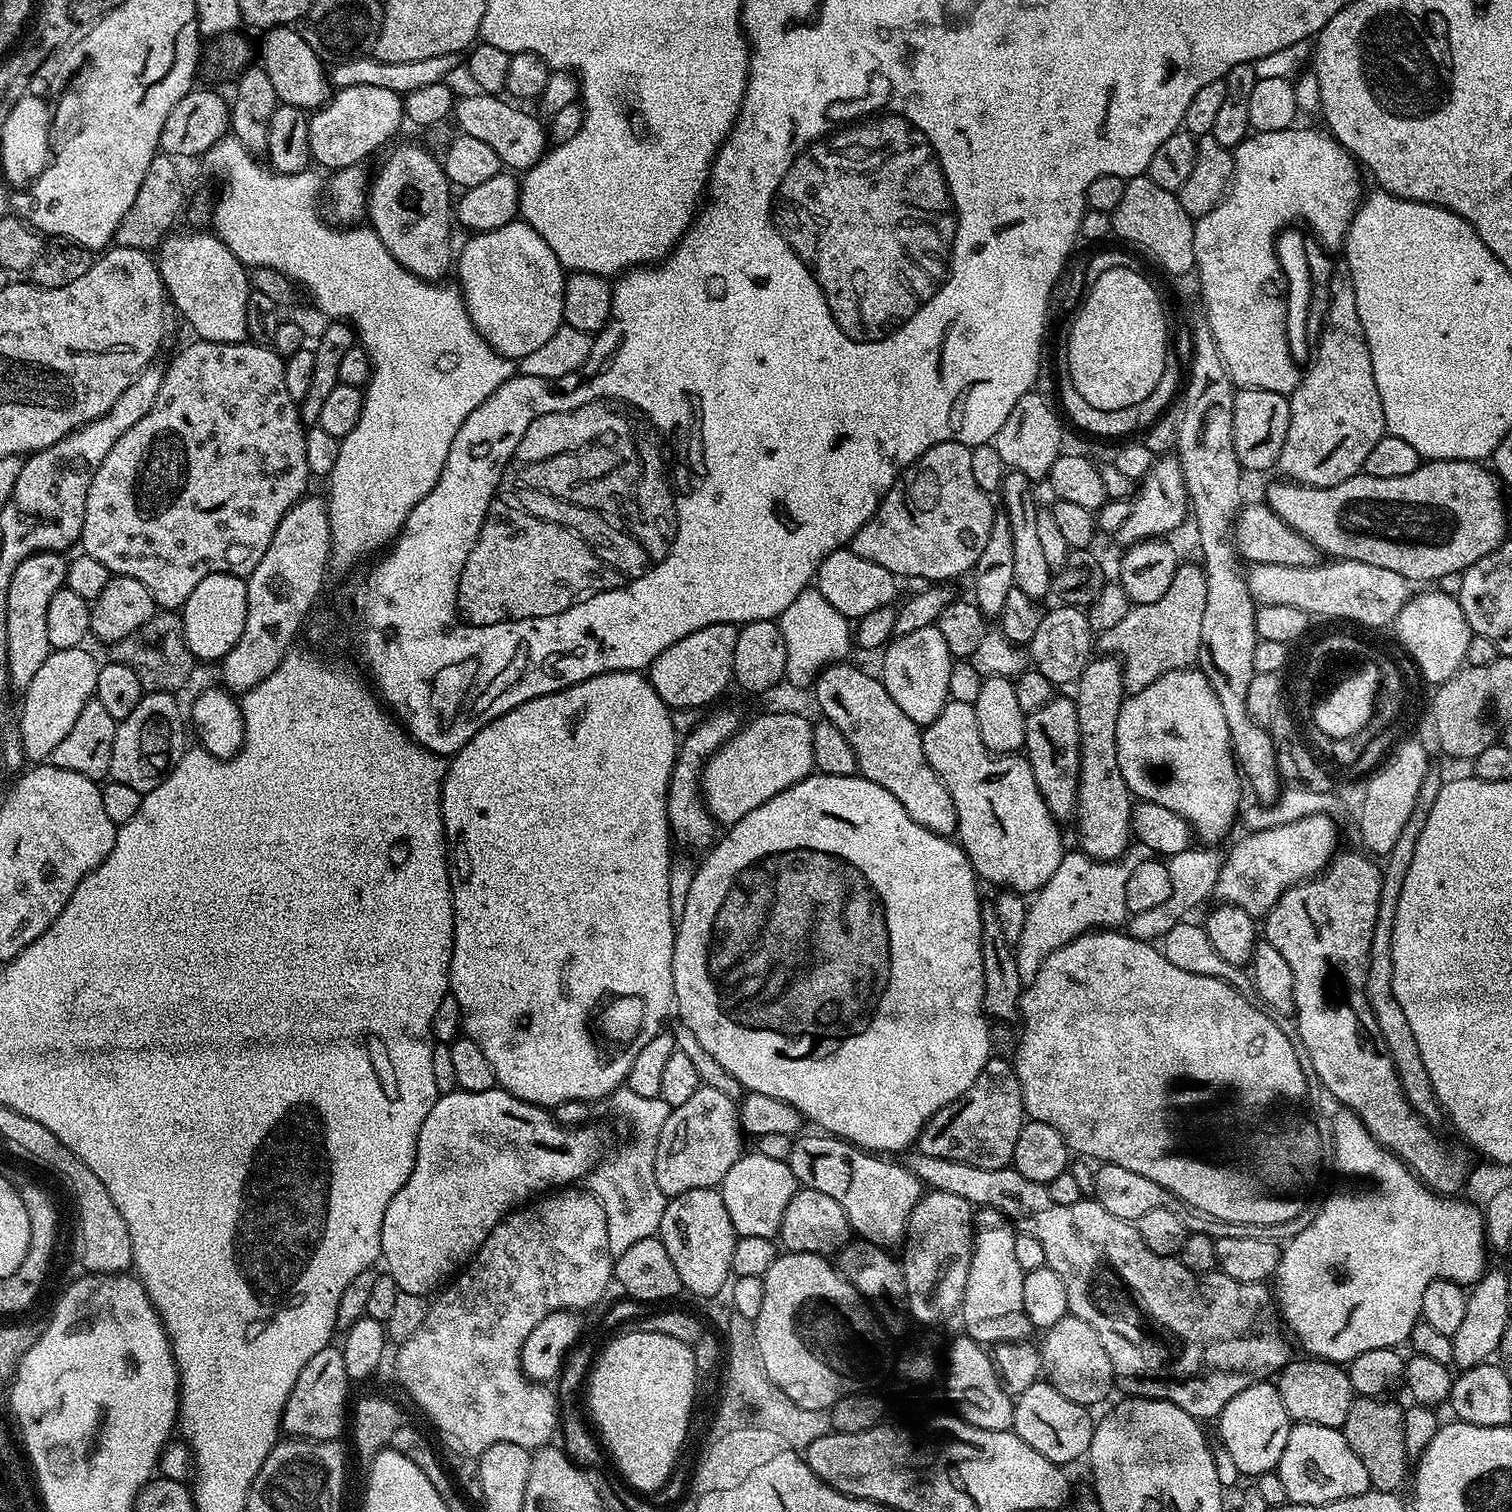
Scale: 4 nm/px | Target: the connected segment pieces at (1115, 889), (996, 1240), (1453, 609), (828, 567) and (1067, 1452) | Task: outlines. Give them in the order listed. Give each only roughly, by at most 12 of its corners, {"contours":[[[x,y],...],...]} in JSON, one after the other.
{"contours":[[[1079,850],[1029,903],[1021,983],[1087,931],[1127,921],[1138,863]],[[996,1208],[974,1216],[958,1320],[985,1346],[1024,1342],[1016,1229]],[[1409,595],[1394,621],[1432,686],[1465,667],[1474,635],[1457,597]],[[848,546],[831,552],[816,591],[859,618],[889,607],[897,577]],[[1037,1382],[1015,1397],[1012,1428],[1068,1466],[1087,1457],[1087,1407]]]}

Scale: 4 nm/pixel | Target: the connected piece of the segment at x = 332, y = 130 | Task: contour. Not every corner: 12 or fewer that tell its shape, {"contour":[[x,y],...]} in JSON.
{"contour":[[346,86],[308,118],[312,160],[363,165],[405,123],[404,98]]}

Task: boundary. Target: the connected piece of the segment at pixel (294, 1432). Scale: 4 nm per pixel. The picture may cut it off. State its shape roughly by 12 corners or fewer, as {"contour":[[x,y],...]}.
{"contour":[[340,1348],[318,1350],[286,1398],[289,1437],[336,1440],[350,1381]]}

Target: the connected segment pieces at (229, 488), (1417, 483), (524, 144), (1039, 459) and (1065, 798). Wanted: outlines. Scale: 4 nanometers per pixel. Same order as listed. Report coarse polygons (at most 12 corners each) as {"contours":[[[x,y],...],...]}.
{"contours":[[[199,338],[78,541],[183,609],[309,491],[285,357]],[[1474,460],[1266,503],[1336,560],[1439,582],[1509,535]],[[461,95],[454,121],[523,174],[550,137],[500,96]],[[1033,390],[994,441],[1005,469],[1047,481],[1064,428]],[[1053,695],[1025,715],[1023,755],[1057,821],[1076,811],[1078,710]]]}

